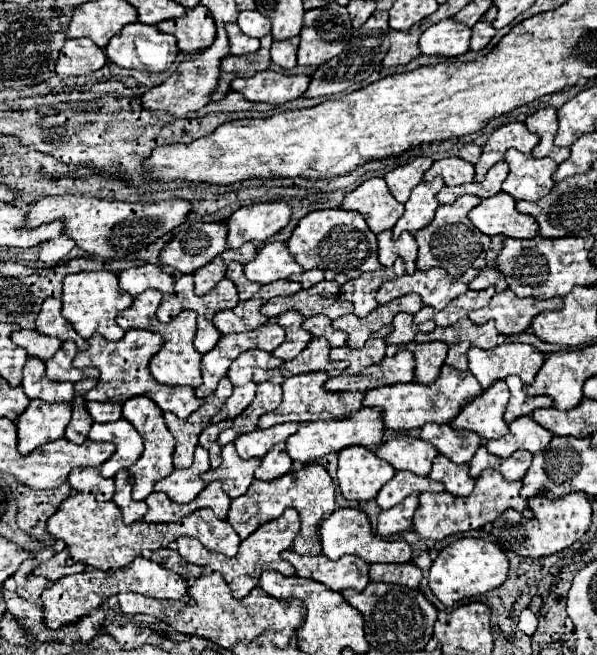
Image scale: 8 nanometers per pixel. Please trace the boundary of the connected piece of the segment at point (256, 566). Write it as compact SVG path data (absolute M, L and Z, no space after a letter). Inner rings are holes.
M287 509L281 517L277 517L275 521L269 521L267 525L261 525L255 533L251 533L251 537L247 537L241 543L237 557L223 557L221 553L213 553L213 551L205 549L195 537L179 537L177 545L179 545L179 555L185 561L189 561L193 565L209 567L209 569L221 573L223 579L227 581L227 585L231 587L233 597L243 599L257 585L257 581L259 581L259 577L265 569L275 569L283 575L293 575L295 573L295 569L291 565L283 565L281 551L285 551L293 545L293 539L297 537L297 533L299 533L299 513L295 509Z

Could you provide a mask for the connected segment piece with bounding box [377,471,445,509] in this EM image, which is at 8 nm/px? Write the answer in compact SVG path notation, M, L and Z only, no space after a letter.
M397 471L391 481L383 485L383 489L377 495L377 503L381 509L389 509L397 503L401 503L411 493L423 493L423 491L435 491L441 493L445 487L439 481L431 481L429 477L419 477L411 471Z

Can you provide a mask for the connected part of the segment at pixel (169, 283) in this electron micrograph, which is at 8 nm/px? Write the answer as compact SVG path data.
M141 265L141 267L121 271L119 283L121 283L121 289L131 293L133 297L143 293L145 289L157 289L163 295L171 295L175 279L169 271L165 273L159 265Z

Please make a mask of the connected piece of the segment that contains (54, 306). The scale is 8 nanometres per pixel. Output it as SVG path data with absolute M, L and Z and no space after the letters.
M49 297L43 307L41 307L41 313L37 317L37 331L43 333L43 335L49 335L49 337L57 337L61 341L75 341L77 347L83 351L89 347L89 343L83 339L83 337L77 337L73 325L63 319L61 315L61 299L53 299Z

